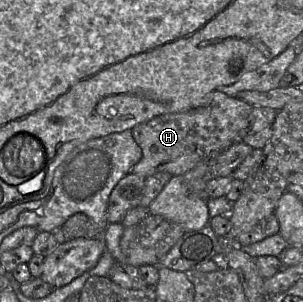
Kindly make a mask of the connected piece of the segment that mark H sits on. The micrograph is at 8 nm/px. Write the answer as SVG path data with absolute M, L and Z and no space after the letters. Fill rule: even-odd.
M214 90L206 105L184 112L162 114L136 125L131 131L134 140L141 147L142 157L130 172L145 178L158 172L167 172L172 176L184 175L199 162L208 160L236 141L241 141L241 136L249 126L252 110L253 106L246 101Z

